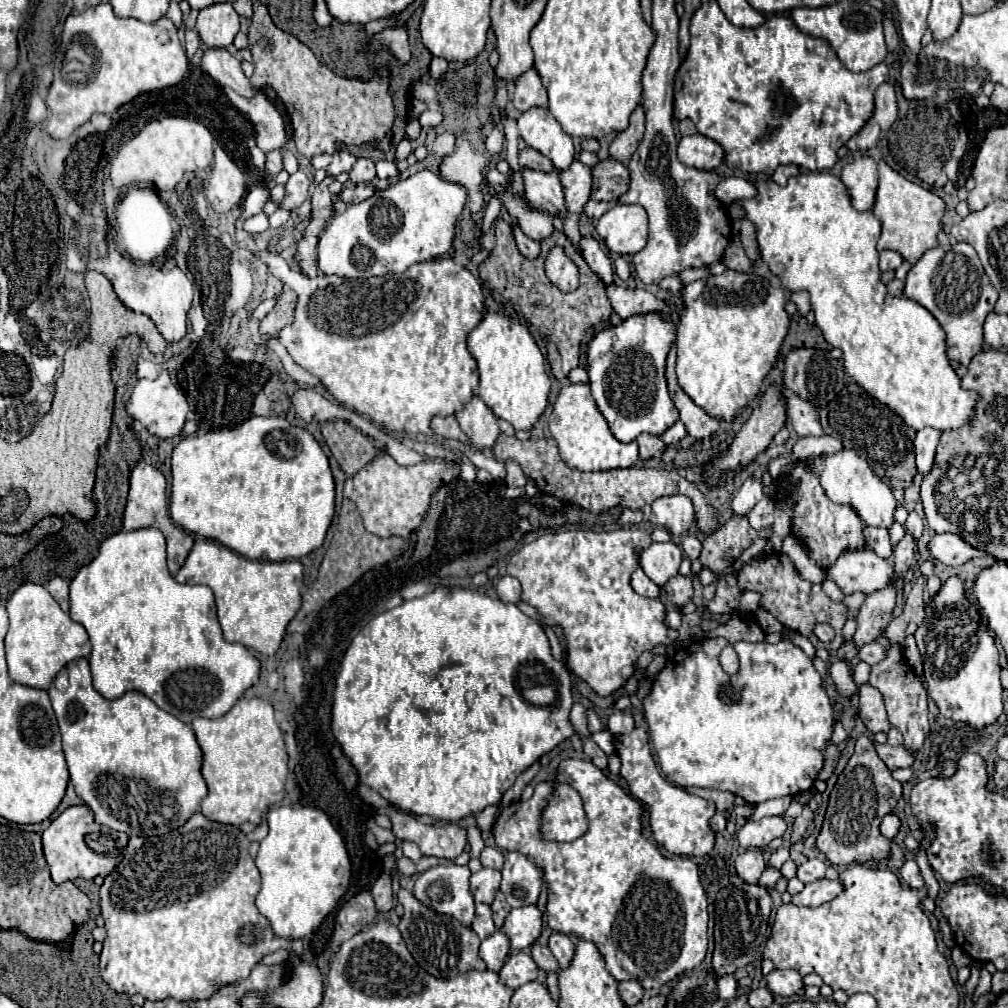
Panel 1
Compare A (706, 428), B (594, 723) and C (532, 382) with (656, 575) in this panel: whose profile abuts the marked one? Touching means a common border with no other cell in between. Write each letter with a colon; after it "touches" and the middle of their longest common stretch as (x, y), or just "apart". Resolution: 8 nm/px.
A: apart
B: apart
C: apart

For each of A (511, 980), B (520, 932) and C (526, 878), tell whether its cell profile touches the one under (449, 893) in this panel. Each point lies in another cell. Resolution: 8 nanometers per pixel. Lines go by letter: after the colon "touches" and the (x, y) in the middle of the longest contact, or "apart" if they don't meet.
A: apart
B: apart
C: apart

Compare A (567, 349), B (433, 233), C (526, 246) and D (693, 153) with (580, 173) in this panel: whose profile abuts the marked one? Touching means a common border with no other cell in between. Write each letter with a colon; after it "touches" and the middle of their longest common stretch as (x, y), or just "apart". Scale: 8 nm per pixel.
A: touches (571, 242)
B: apart
C: apart
D: apart

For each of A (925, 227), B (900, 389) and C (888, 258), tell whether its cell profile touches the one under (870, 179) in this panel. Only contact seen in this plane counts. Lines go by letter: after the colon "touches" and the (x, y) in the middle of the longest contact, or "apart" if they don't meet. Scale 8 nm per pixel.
A: touches (876, 186)
B: touches (850, 198)
C: apart

